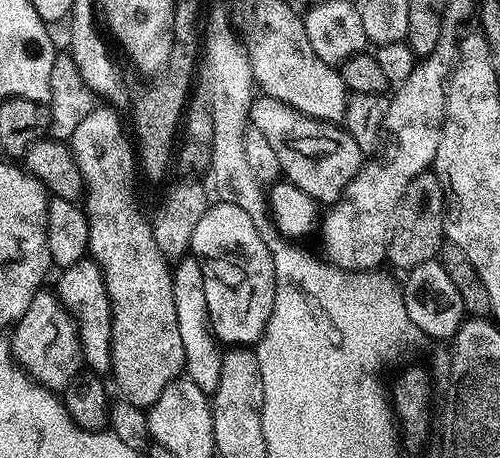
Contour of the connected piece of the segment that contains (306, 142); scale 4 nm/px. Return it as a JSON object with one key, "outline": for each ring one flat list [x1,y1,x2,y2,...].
{"outline":[[261,94,253,98,247,118,250,126,258,129,266,142,273,147,283,178,293,183,317,204,331,205,344,194,344,189,360,168,365,166,366,156,358,149,358,141,350,137,343,126,323,123,282,101]]}

